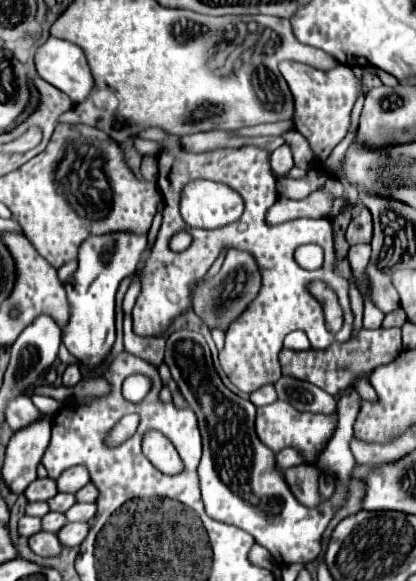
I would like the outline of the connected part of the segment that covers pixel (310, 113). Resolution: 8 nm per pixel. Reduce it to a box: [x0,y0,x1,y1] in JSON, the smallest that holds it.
[280,61,358,173]

